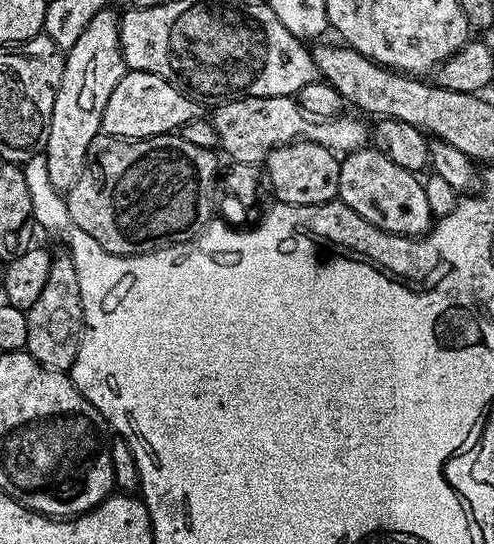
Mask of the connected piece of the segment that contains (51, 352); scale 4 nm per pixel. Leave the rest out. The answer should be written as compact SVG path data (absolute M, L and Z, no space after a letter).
M68 252L59 253L47 272L47 284L39 292L39 300L31 304L25 315L27 320L27 344L25 350L40 366L49 370L72 371L73 362L79 352L81 335L85 328L83 304L79 292L79 272L75 272L73 257Z

